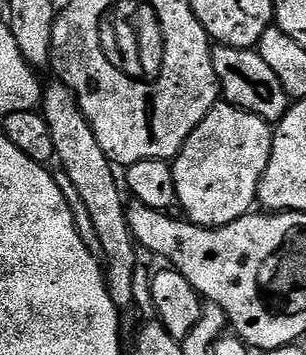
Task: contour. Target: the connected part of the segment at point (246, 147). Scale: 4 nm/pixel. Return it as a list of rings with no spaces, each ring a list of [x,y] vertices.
[[[218,102],[202,118],[202,122],[186,138],[182,150],[171,161],[176,187],[176,203],[179,211],[193,224],[201,224],[203,228],[221,228],[238,218],[249,215],[257,203],[256,195],[262,174],[270,162],[272,153],[273,125],[230,103]]]

